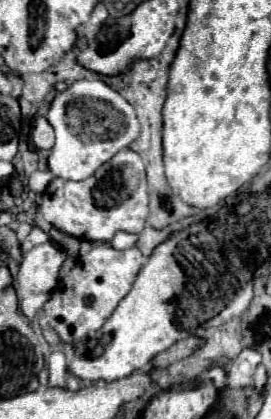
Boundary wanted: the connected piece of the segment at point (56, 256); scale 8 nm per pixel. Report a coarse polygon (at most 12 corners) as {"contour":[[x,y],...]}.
{"contour":[[38,244],[18,270],[18,294],[52,292],[64,252]]}

